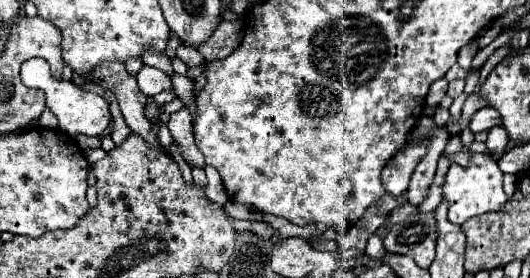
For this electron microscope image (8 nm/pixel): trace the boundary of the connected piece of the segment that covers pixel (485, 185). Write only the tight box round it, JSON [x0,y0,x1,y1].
[442,153,508,225]

